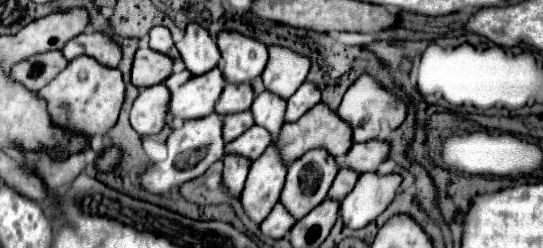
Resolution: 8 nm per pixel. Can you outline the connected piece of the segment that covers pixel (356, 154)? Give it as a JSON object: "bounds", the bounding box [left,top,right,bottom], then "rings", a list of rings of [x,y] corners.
{"bounds":[338,140,388,174],"rings":[[[380,140],[352,144],[348,154],[338,162],[338,168],[348,168],[354,170],[356,174],[374,172],[386,160],[386,154],[388,154],[388,144]]]}

